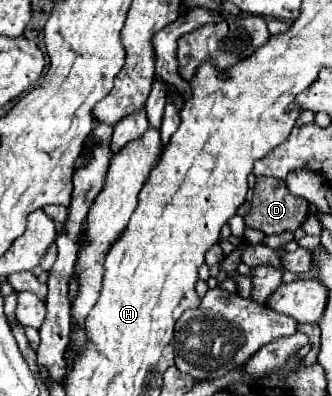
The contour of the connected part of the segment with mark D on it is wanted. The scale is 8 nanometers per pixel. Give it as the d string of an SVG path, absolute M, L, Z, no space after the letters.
M257 177L251 201L251 213L245 225L265 235L295 231L309 215L309 201L289 193L285 181L275 177Z

